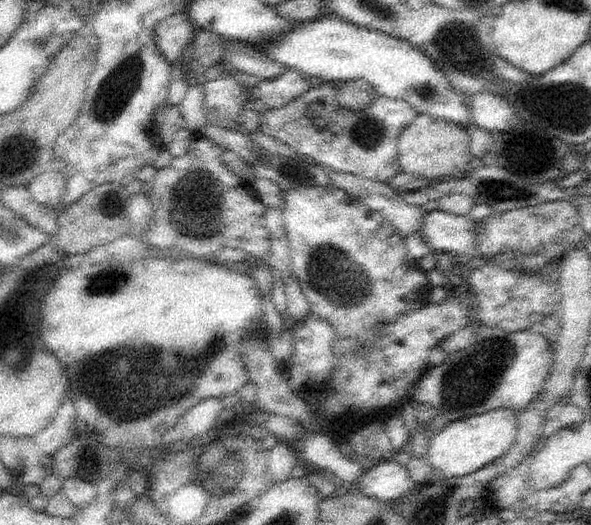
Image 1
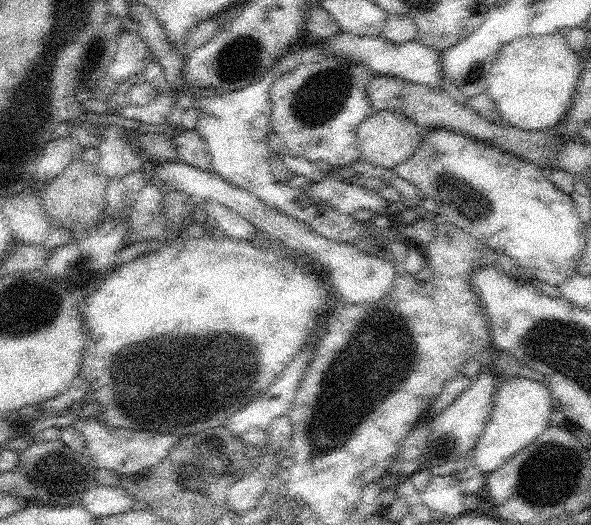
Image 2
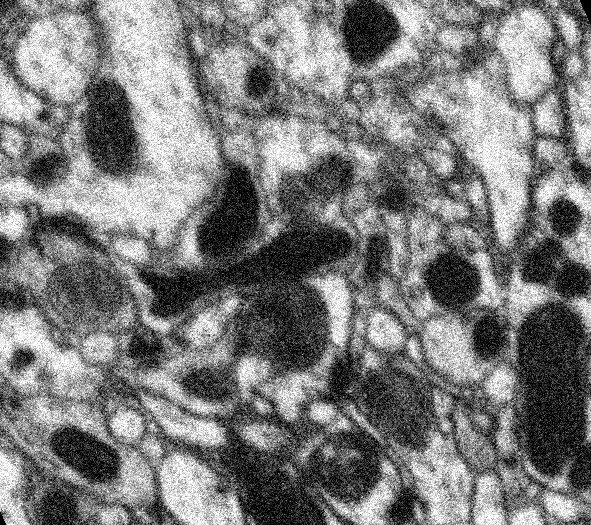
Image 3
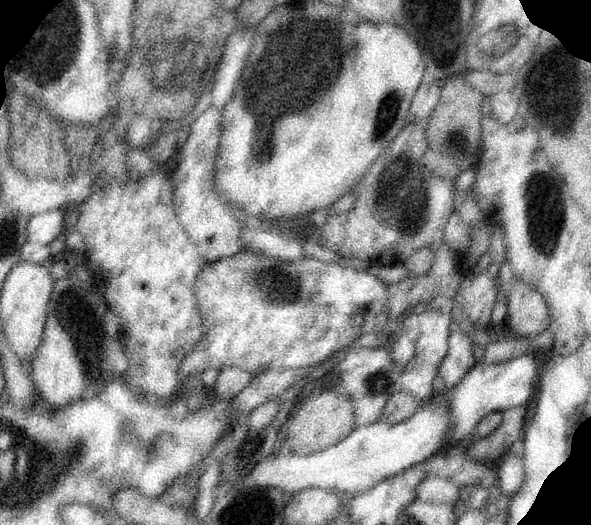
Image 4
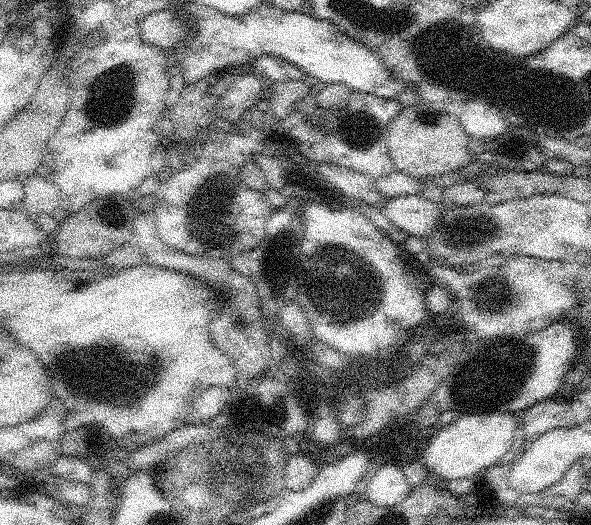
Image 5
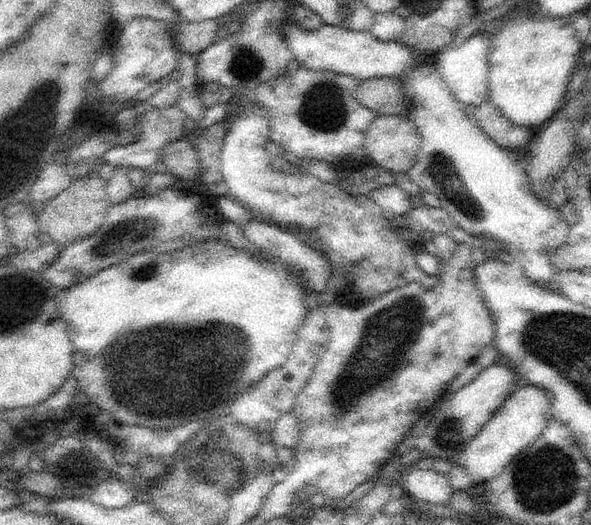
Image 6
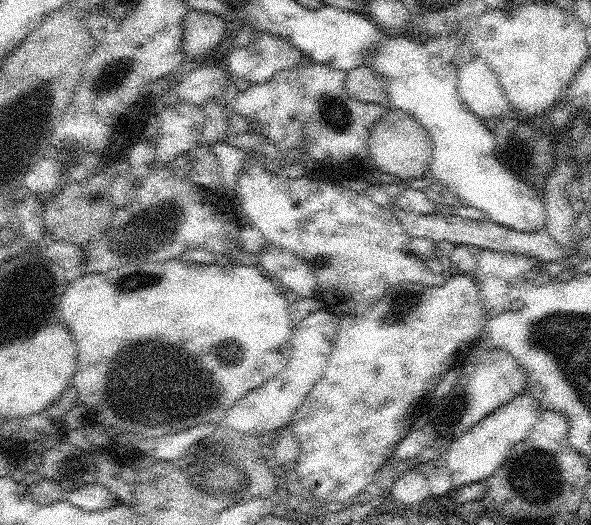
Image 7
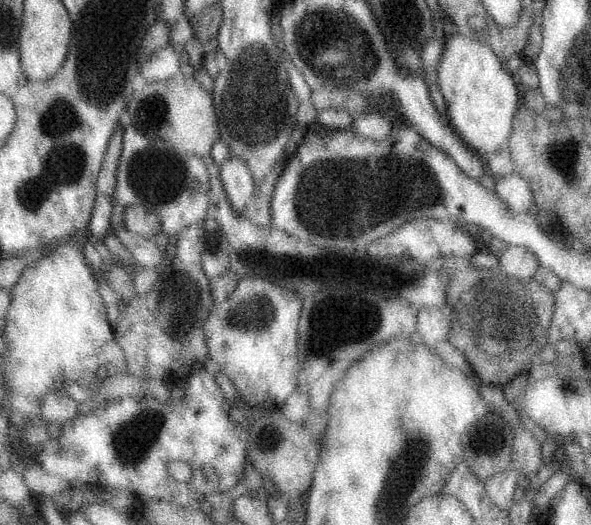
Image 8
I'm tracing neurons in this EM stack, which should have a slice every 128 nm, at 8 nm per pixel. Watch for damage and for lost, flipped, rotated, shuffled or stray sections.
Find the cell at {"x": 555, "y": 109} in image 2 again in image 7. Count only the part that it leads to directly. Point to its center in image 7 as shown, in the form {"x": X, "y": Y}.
{"x": 537, "y": 50}

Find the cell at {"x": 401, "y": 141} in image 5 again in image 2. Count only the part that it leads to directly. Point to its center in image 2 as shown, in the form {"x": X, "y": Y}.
{"x": 386, "y": 139}

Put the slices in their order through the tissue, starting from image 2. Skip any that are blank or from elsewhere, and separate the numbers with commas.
2, 6, 7, 4, 1, 5, 3, 8

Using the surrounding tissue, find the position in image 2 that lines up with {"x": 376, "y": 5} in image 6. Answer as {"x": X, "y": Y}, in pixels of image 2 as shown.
{"x": 388, "y": 2}

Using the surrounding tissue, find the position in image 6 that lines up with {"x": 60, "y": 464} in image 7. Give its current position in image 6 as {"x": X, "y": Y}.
{"x": 69, "y": 457}

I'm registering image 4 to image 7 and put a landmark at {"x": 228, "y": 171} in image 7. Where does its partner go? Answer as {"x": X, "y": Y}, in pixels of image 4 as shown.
{"x": 417, "y": 268}

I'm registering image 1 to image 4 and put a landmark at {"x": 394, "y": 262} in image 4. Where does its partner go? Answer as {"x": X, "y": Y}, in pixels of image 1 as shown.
{"x": 238, "y": 182}

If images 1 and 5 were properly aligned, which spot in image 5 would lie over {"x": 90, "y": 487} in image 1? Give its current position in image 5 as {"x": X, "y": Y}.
{"x": 92, "y": 472}

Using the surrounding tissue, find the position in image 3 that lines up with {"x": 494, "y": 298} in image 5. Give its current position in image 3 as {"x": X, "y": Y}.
{"x": 346, "y": 455}

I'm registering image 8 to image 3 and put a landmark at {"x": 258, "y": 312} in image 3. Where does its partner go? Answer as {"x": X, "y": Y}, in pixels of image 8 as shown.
{"x": 350, "y": 232}

